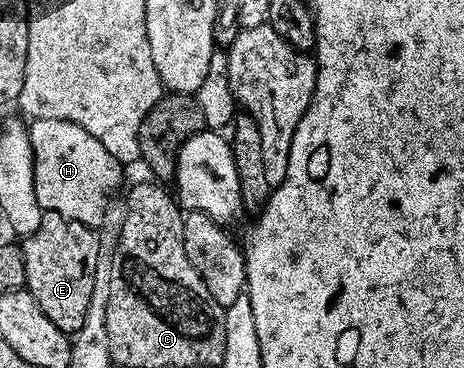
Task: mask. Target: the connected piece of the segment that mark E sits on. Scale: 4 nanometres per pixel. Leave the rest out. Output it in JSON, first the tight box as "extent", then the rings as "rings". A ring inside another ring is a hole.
{"extent":[22,211,100,337],"rings":[[[55,211],[41,217],[41,225],[22,240],[25,263],[25,289],[41,305],[41,313],[71,337],[81,329],[92,296],[97,272],[100,236],[81,221],[69,220]]]}

